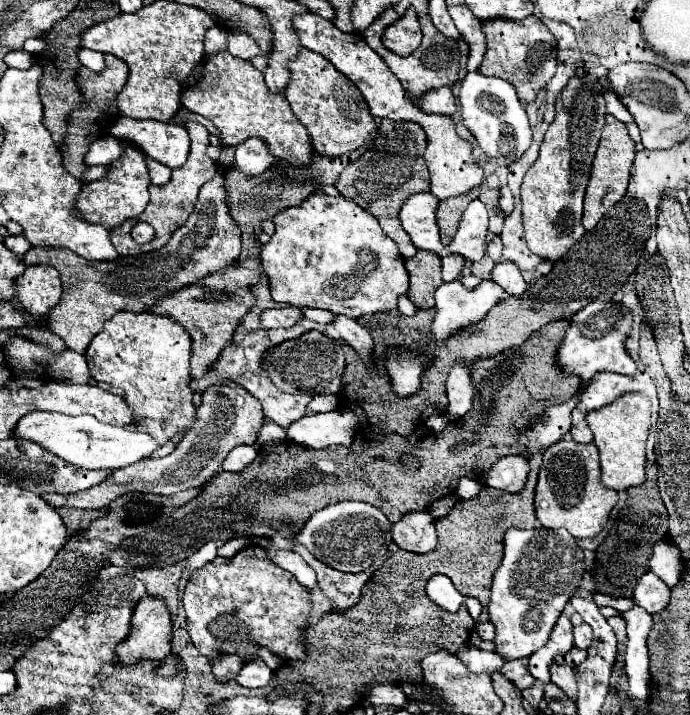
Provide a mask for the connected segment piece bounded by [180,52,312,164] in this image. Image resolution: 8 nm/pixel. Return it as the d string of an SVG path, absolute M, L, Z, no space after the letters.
M230 52L208 54L200 64L192 70L190 78L180 82L180 102L186 110L210 118L228 146L236 146L248 136L260 136L272 148L276 158L292 164L310 164L312 142L306 128L296 120L286 96L268 90L260 70Z

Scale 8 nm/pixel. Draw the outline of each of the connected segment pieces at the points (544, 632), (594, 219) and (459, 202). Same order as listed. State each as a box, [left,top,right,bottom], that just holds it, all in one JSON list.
[[488,528,582,662],[582,116,636,230],[436,186,480,246]]

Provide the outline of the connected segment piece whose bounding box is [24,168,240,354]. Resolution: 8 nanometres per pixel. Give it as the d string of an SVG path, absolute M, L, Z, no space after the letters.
M218 168L216 176L200 188L194 212L188 216L186 224L180 226L172 234L170 242L156 252L140 254L140 256L126 256L126 258L118 258L114 262L96 262L96 260L92 262L92 260L84 260L82 256L76 256L74 252L68 252L66 248L30 248L24 254L24 260L26 260L24 264L26 266L30 266L30 264L52 264L60 272L60 278L62 278L60 310L52 310L48 328L54 334L58 334L66 342L68 348L84 354L88 344L92 342L92 338L102 330L102 324L106 320L110 320L114 314L118 314L118 312L144 312L144 308L148 308L160 296L164 296L168 292L176 292L176 290L200 280L208 272L218 272L226 264L232 264L238 256L240 256L240 228L230 216L230 208L226 204L224 170Z

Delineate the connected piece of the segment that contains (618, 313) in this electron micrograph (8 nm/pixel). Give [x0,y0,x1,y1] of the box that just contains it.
[556,302,636,382]

